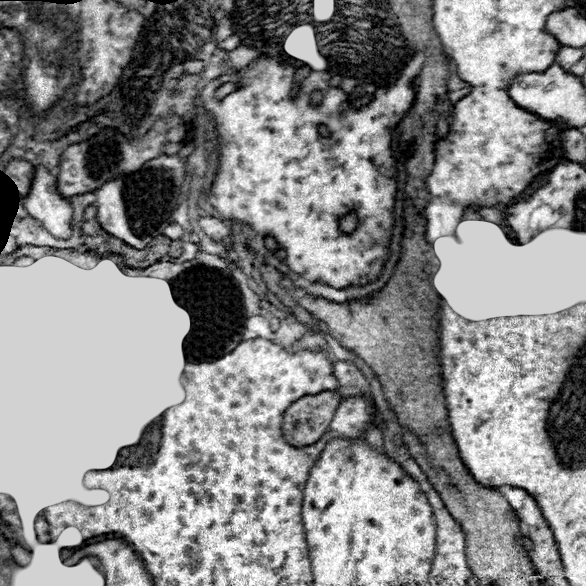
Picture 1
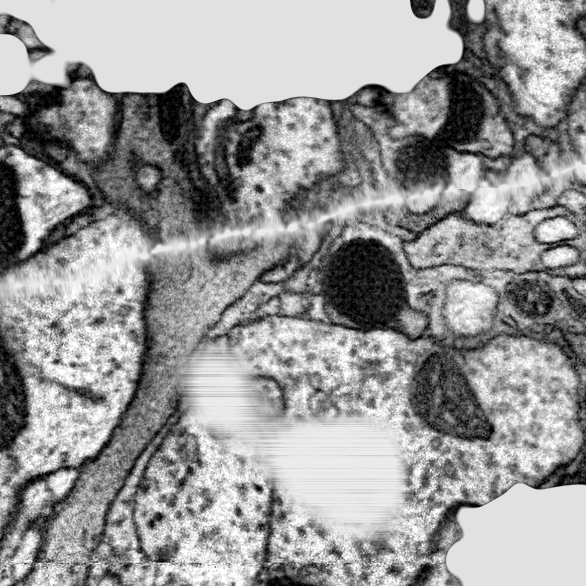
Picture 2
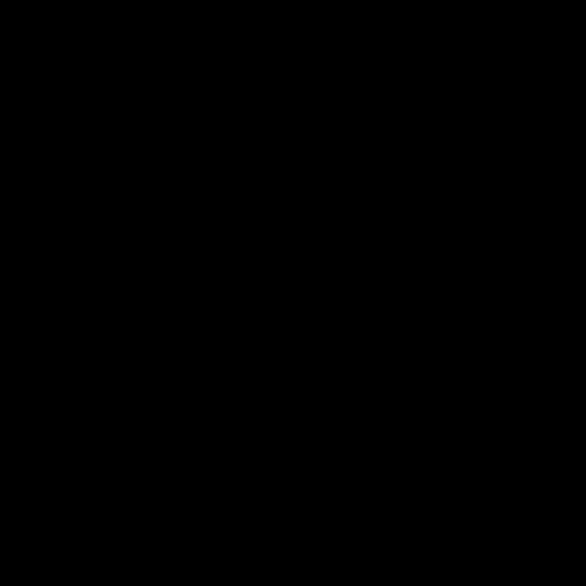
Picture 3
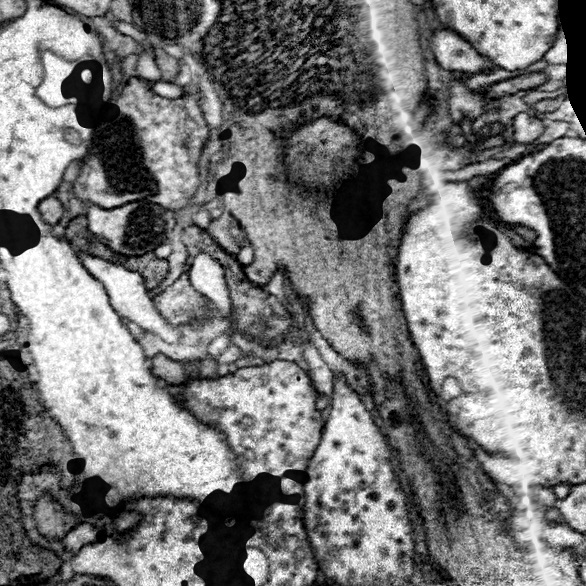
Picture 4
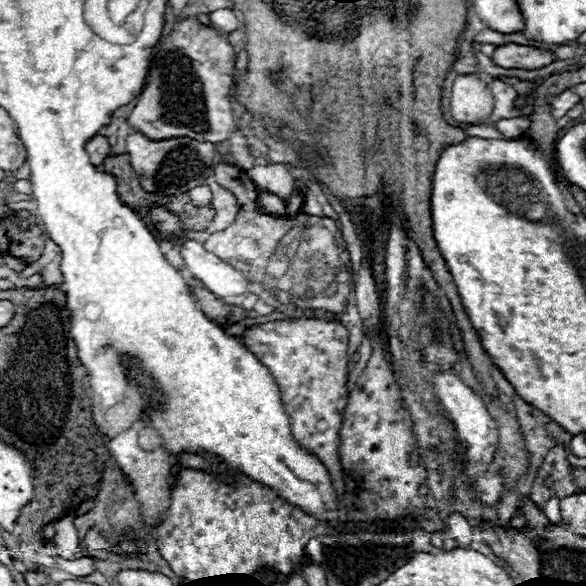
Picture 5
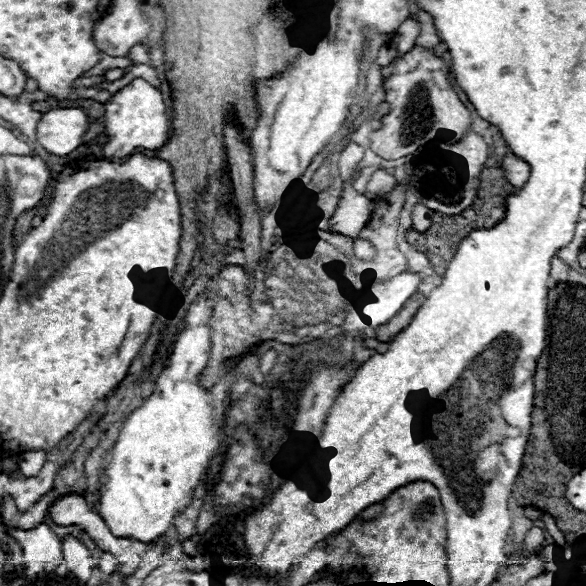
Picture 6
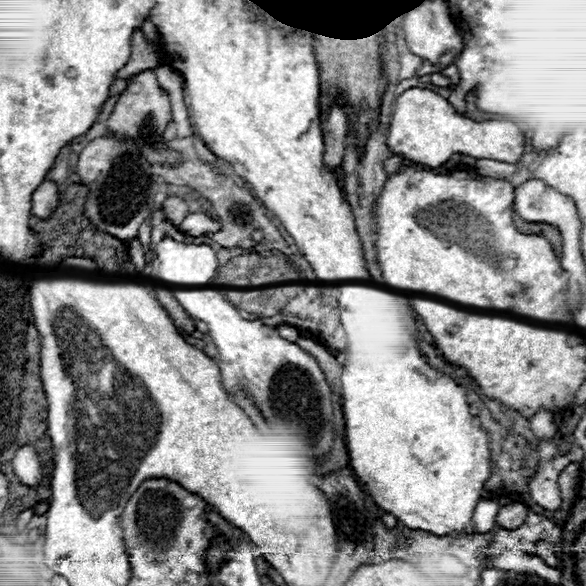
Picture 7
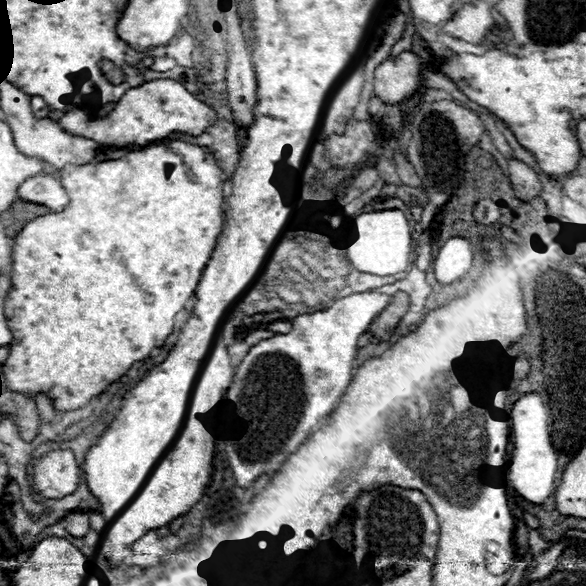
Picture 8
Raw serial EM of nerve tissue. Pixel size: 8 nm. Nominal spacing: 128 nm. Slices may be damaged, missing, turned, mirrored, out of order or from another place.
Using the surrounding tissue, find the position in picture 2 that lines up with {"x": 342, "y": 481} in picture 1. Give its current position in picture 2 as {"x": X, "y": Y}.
{"x": 228, "y": 460}

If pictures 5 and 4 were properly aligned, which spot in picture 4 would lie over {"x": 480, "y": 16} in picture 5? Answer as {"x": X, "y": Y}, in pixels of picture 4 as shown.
{"x": 424, "y": 55}

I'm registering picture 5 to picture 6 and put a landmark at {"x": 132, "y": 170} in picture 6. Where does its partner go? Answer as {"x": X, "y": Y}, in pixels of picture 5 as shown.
{"x": 477, "y": 144}

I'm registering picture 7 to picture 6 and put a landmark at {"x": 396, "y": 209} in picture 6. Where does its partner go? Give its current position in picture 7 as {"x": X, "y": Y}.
{"x": 169, "y": 225}

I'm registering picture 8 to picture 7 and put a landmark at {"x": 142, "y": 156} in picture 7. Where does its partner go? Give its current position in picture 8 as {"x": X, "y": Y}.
{"x": 414, "y": 130}

